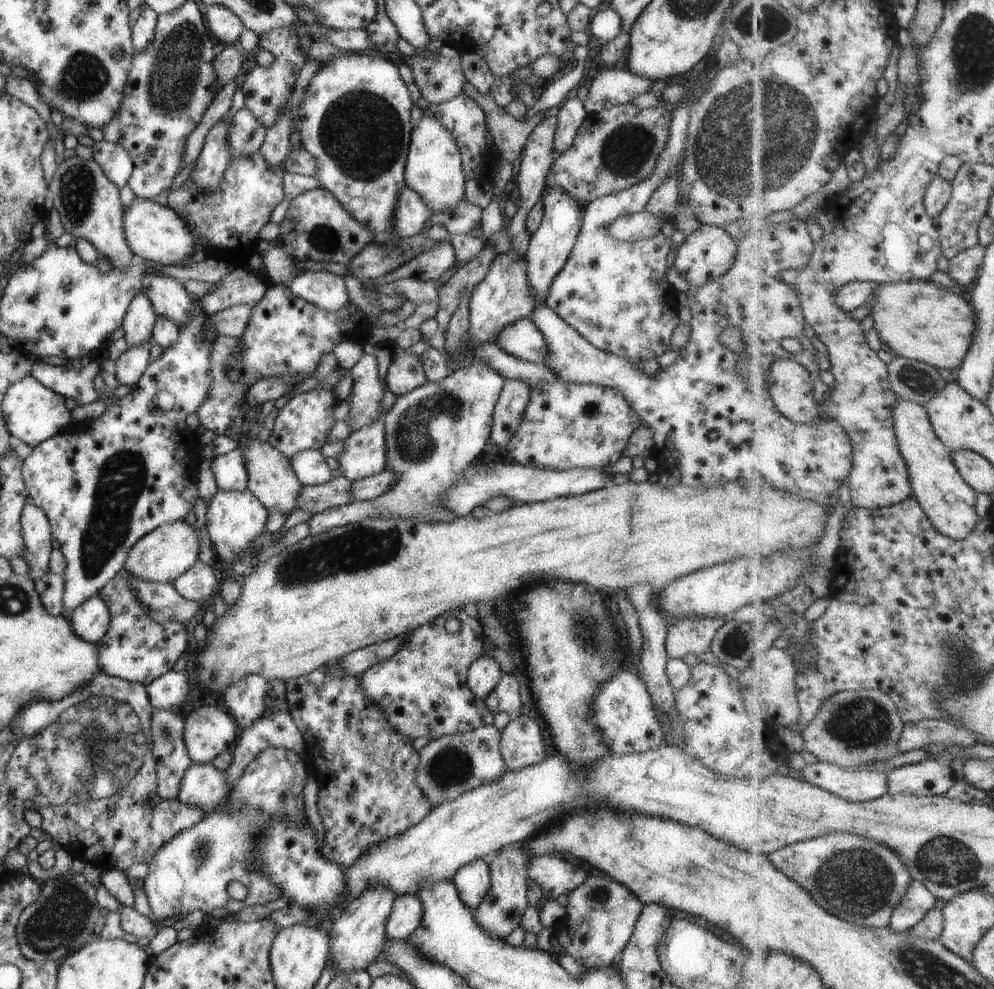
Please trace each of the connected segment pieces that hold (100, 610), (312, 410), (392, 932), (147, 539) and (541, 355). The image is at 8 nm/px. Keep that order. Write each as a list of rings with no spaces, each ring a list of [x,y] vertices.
[[[97,594],[76,606],[67,618],[75,636],[88,643],[96,643],[107,630],[109,611]]]
[[[311,389],[293,395],[274,417],[267,442],[287,458],[305,449],[319,449],[325,444],[326,435],[335,421],[331,412],[337,404],[339,400],[335,398],[331,390]]]
[[[415,894],[395,897],[385,921],[386,938],[391,941],[404,940],[419,926],[421,915],[422,904]]]
[[[183,520],[160,524],[136,540],[127,552],[122,566],[132,577],[149,582],[170,583],[197,560],[198,533],[193,525],[188,525]]]
[[[527,317],[503,326],[493,344],[503,352],[530,363],[544,364],[548,353],[543,335]]]

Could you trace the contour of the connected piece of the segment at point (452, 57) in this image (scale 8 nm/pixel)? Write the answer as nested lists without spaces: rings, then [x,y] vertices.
[[[443,45],[434,51],[423,47],[416,49],[413,56],[404,57],[403,62],[411,69],[419,92],[430,103],[451,100],[462,92],[466,80],[456,48]]]

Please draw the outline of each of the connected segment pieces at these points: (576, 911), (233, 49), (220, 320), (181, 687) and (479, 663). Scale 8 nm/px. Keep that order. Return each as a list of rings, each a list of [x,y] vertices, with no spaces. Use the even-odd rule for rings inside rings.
[[[587,876],[568,895],[565,916],[551,926],[560,944],[558,954],[572,956],[586,970],[614,964],[630,939],[635,921],[643,908],[641,901],[626,886],[603,877]]]
[[[237,42],[224,45],[221,52],[213,57],[212,65],[215,73],[214,92],[219,92],[231,79],[239,78],[245,63],[245,52]]]
[[[233,305],[214,312],[207,318],[214,328],[214,334],[217,337],[225,335],[236,339],[238,336],[241,336],[251,309],[252,307],[247,305]]]
[[[169,669],[145,685],[147,700],[153,709],[175,709],[189,690],[185,671]]]
[[[485,654],[477,657],[467,669],[466,683],[478,699],[483,700],[499,682],[502,673],[495,660]]]

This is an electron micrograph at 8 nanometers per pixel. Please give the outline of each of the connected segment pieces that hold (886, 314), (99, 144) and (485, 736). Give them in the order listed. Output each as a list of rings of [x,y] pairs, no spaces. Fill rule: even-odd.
[[[929,281],[879,285],[875,290],[871,316],[874,320],[874,327],[884,340],[886,349],[896,356],[930,364],[944,373],[961,368],[963,359],[973,346],[974,332],[977,328],[977,310],[971,301],[965,301],[957,294],[960,294],[960,291],[944,288]]]
[[[95,141],[92,148],[92,159],[101,167],[103,174],[118,189],[129,178],[133,165],[127,151],[118,144],[107,141]]]
[[[492,724],[431,739],[418,752],[415,784],[434,807],[442,802],[452,801],[466,790],[499,779],[508,770],[499,750],[499,741],[500,732]]]

